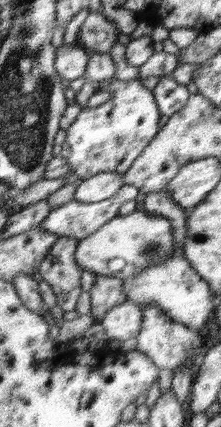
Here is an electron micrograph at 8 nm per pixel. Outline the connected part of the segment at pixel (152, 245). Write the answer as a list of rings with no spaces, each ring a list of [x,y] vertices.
[[[145,210],[117,215],[102,225],[95,233],[85,239],[78,240],[75,260],[82,267],[82,271],[90,270],[96,275],[109,275],[109,262],[112,259],[123,259],[125,266],[115,273],[122,280],[135,277],[145,269],[165,263],[171,253],[175,251],[174,227],[171,219],[159,214],[151,214]]]

